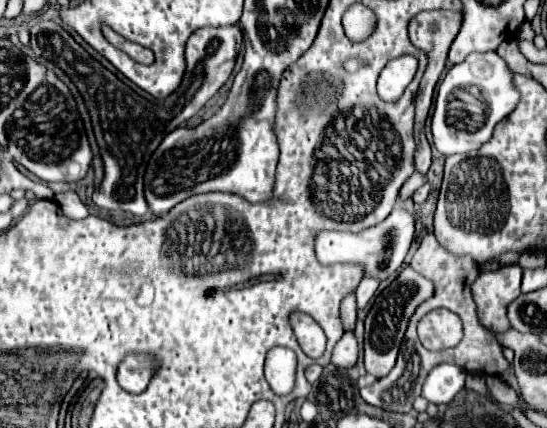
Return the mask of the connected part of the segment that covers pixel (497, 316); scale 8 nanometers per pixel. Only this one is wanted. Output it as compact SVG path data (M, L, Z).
M517 264L501 268L497 272L481 272L473 282L473 300L477 306L479 322L499 334L509 330L509 320L505 316L505 308L511 300L515 300L521 290L521 268Z

